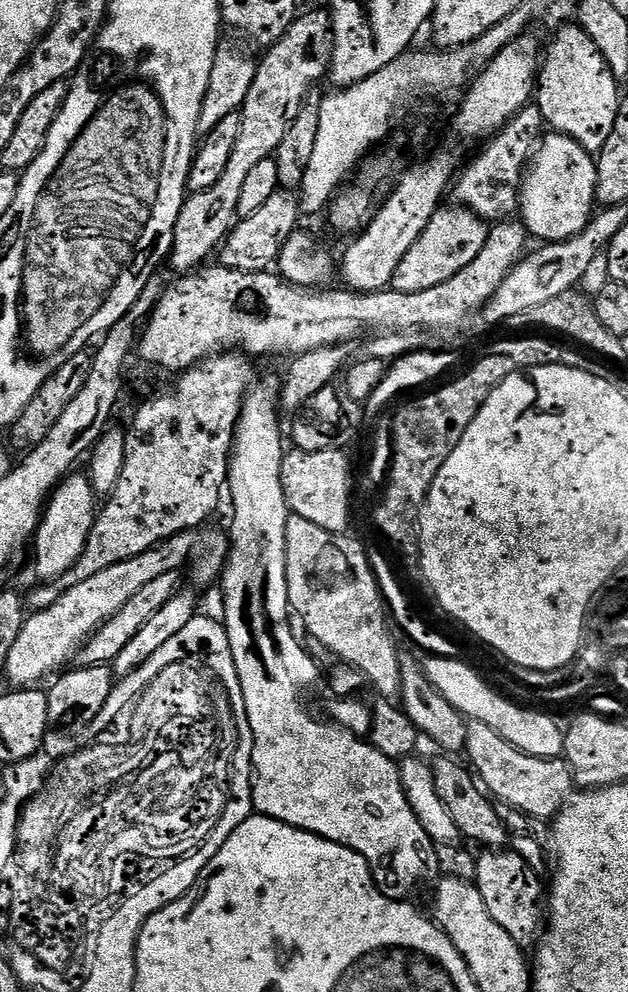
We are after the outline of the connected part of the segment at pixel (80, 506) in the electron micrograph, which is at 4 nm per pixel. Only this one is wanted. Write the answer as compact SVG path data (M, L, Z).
M69 474L56 485L51 493L50 499L40 517L40 525L36 527L36 535L34 537L34 548L36 544L36 580L40 582L56 582L59 581L62 574L66 574L66 570L70 570L70 566L74 566L74 562L78 562L78 558L82 558L82 550L86 550L86 544L90 538L90 530L94 526L98 515L98 497L96 491L92 489L92 482L87 475Z

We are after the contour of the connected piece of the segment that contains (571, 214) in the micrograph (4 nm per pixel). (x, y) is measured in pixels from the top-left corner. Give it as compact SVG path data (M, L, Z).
M549 131L535 145L524 174L520 188L519 223L527 228L529 237L536 239L537 236L540 242L568 240L587 227L597 204L593 153L578 146L574 138Z

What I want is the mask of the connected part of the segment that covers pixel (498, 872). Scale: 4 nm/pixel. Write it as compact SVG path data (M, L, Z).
M484 850L476 856L475 885L490 910L490 918L510 934L522 946L537 943L546 920L546 884L534 869L528 868L528 860L509 850Z

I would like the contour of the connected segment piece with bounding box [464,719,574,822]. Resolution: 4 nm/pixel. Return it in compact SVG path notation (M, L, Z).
M468 720L464 752L468 756L467 763L474 769L487 795L501 805L518 809L527 817L551 821L560 805L574 791L574 777L567 760L526 754L521 748L514 747L509 740L502 738L498 730L486 726L486 722L481 720Z

